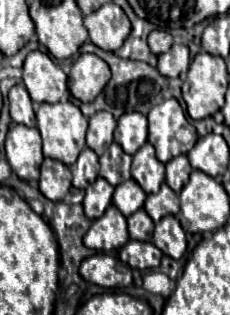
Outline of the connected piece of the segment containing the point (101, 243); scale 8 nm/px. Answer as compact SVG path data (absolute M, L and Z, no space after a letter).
M110 205L102 217L92 221L92 227L84 235L84 245L94 251L110 253L128 243L128 239L126 217L114 205Z

